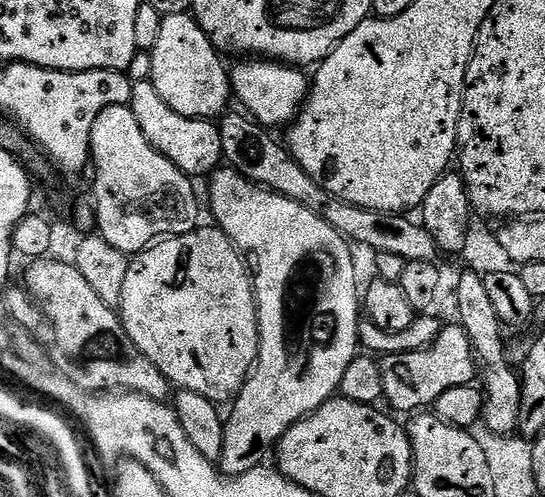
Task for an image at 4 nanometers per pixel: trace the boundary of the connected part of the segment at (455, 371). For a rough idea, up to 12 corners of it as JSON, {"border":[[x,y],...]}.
{"border":[[463,328],[380,360],[393,413],[431,409],[472,384],[478,361]]}

